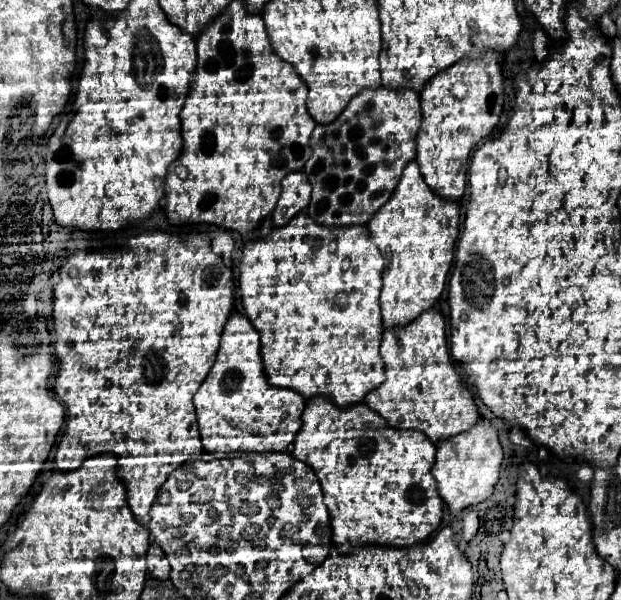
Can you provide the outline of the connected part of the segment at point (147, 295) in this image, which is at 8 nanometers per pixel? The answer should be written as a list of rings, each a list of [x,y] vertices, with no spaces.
[[[149,231],[131,237],[121,251],[73,253],[59,269],[53,301],[55,357],[59,361],[53,391],[67,409],[65,431],[55,451],[56,468],[72,471],[80,468],[87,457],[103,453],[121,457],[117,475],[127,485],[127,503],[135,519],[147,527],[149,509],[169,473],[203,453],[193,395],[213,367],[231,307],[231,269],[211,251],[211,243],[203,233],[177,237]]]

